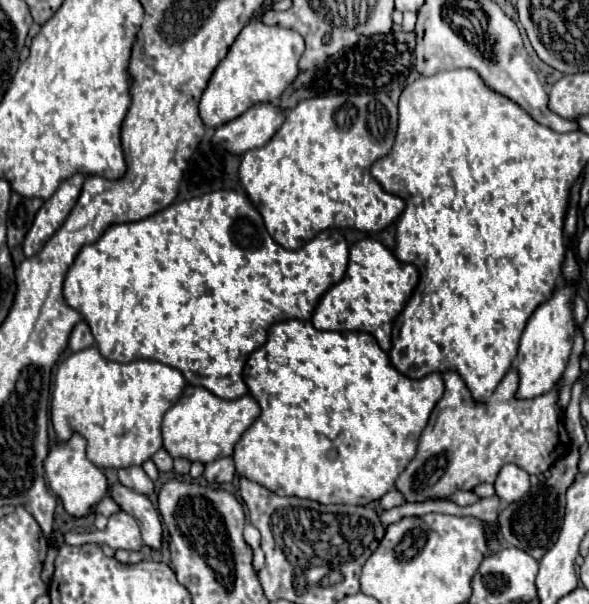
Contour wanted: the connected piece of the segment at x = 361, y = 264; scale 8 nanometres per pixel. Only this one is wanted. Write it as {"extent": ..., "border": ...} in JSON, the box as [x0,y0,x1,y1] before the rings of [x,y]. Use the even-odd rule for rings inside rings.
{"extent":[311,238,419,352],"border":[[[373,238],[359,240],[351,248],[349,268],[343,280],[325,292],[319,306],[315,308],[311,322],[317,330],[369,332],[375,336],[377,344],[385,352],[389,352],[393,320],[399,316],[399,312],[411,298],[417,282],[419,282],[419,270],[413,264],[397,260],[387,246],[383,246]]]}

